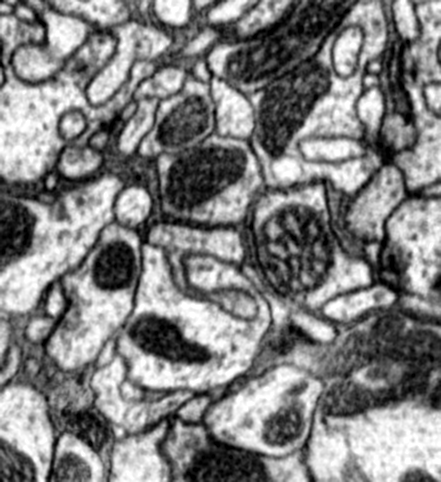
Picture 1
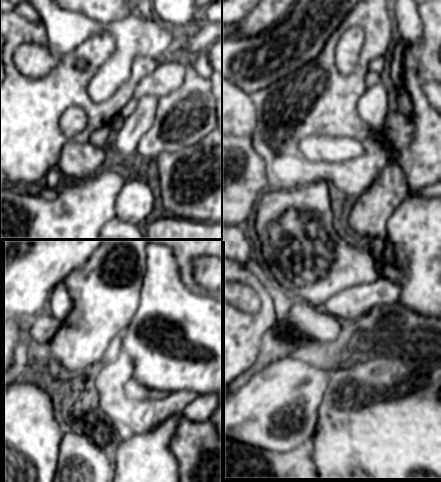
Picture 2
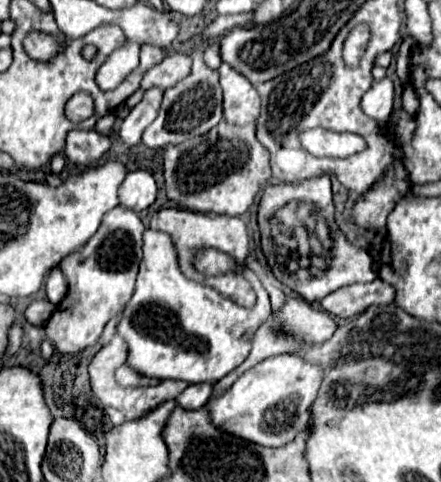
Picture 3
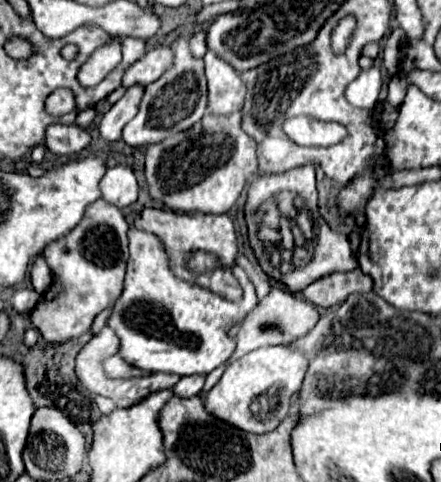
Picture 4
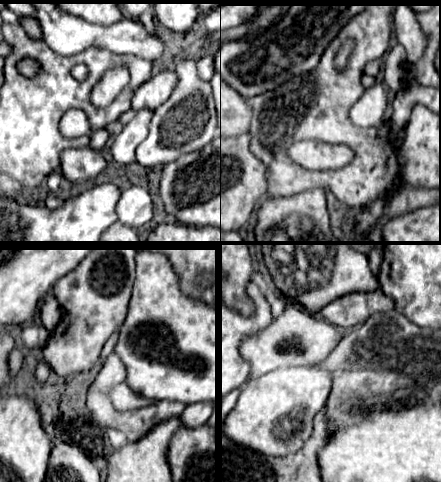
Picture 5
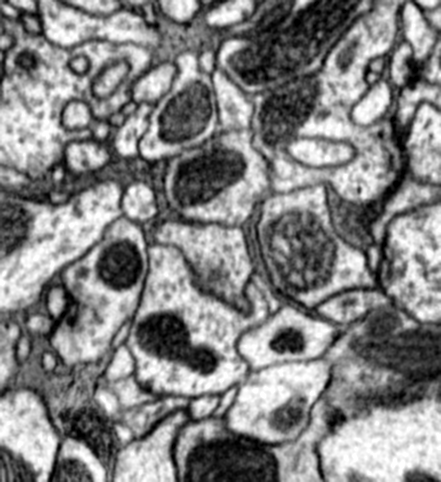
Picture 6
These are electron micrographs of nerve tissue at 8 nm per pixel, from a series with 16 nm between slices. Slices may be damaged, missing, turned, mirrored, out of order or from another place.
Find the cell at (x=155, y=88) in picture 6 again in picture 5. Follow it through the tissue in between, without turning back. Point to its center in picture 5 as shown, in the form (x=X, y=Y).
(x=157, y=90)

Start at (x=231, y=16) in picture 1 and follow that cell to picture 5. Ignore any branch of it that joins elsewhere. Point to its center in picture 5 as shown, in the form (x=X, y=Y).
(x=236, y=12)

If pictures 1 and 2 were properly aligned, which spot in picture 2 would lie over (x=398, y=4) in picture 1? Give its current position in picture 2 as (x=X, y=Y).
(x=400, y=3)

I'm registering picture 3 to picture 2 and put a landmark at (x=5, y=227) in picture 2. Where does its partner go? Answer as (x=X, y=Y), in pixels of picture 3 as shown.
(x=7, y=212)

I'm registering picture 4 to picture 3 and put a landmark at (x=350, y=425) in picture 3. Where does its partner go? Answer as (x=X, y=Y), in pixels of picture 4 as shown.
(x=333, y=418)

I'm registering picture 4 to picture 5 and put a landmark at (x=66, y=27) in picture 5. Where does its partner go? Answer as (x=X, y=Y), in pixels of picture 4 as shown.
(x=57, y=8)

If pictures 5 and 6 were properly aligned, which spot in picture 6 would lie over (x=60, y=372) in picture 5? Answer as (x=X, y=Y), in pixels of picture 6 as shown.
(x=67, y=363)

